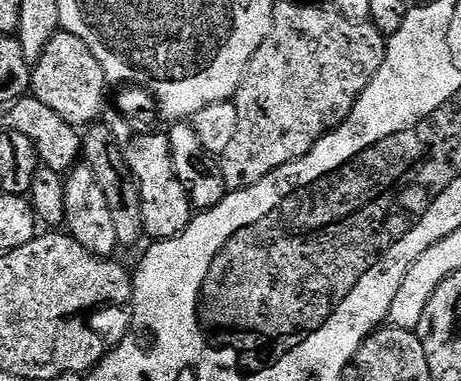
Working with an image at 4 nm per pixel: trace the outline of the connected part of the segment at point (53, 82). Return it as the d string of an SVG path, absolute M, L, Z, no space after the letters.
M60 30L57 35L45 46L43 53L33 64L33 86L31 94L39 101L43 101L43 105L55 109L55 113L59 113L59 117L63 117L67 122L74 125L92 125L102 118L101 110L105 107L105 87L107 88L107 80L103 73L103 65L95 57L95 53L91 53L91 49L87 49L87 45L83 45L83 41L79 41L79 37L75 37L70 31Z

